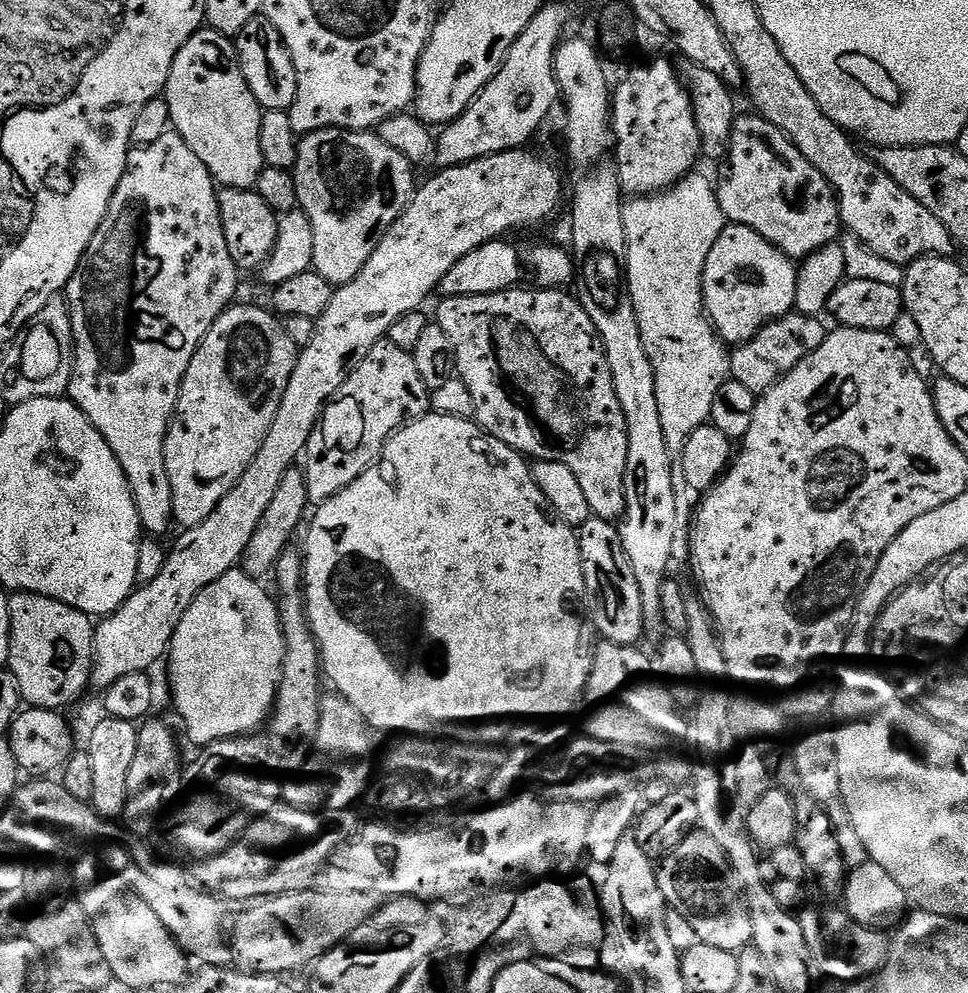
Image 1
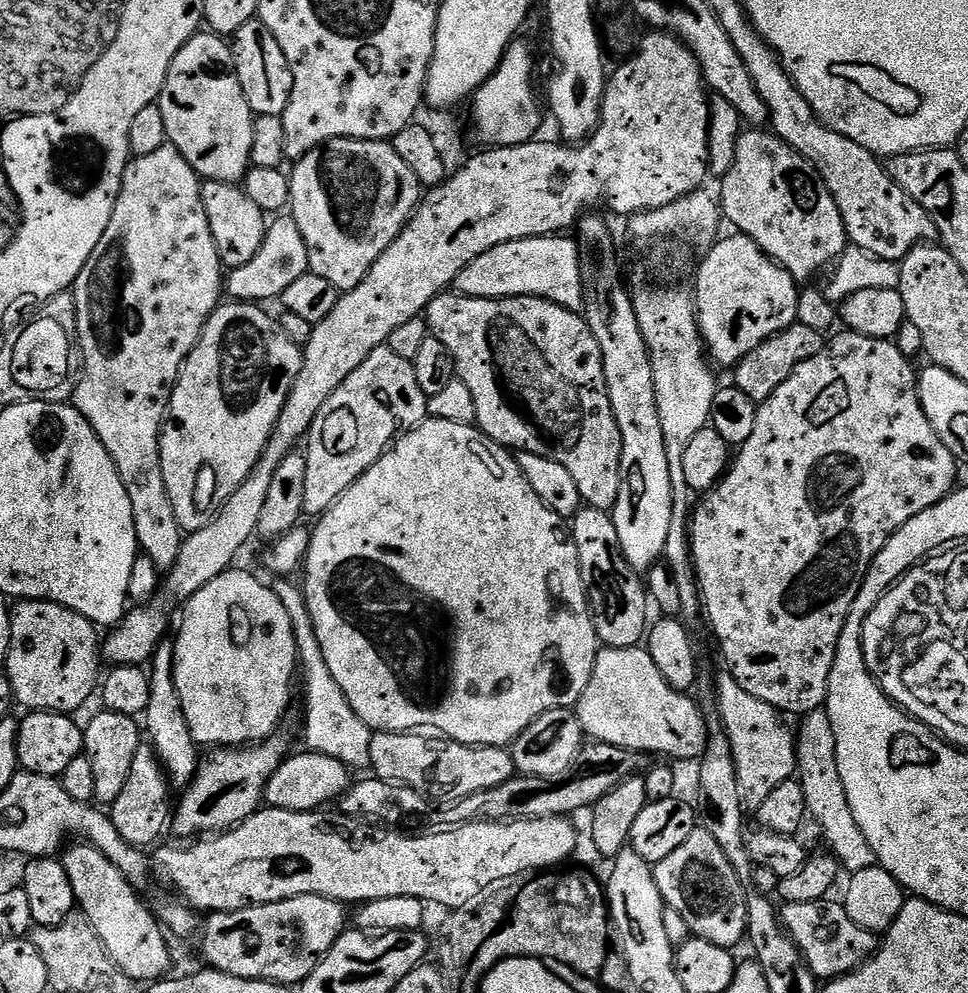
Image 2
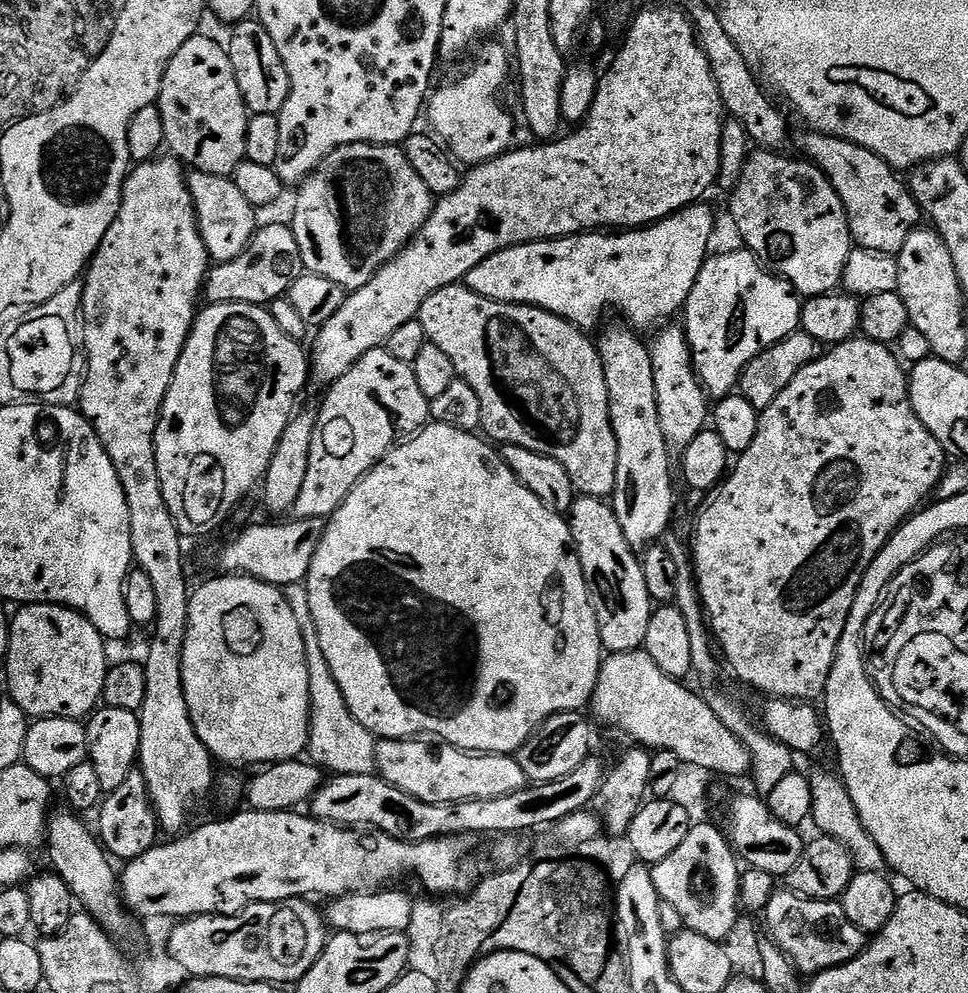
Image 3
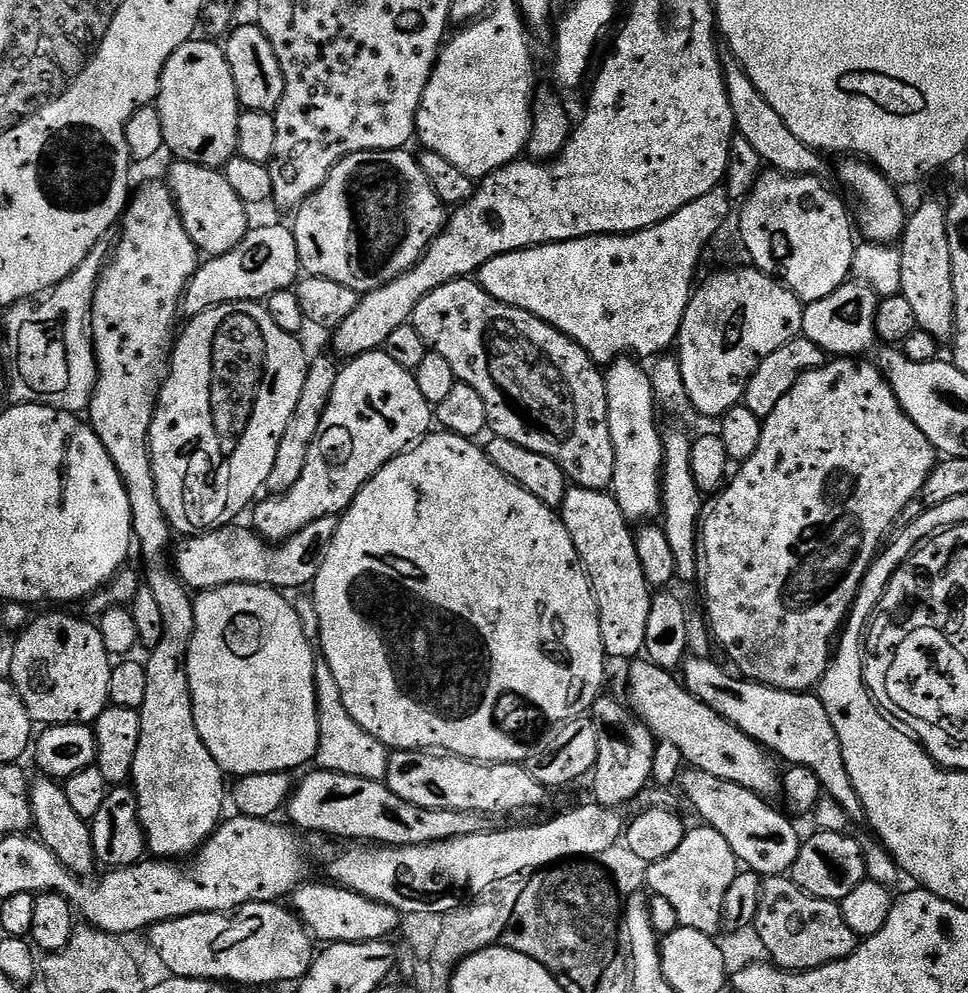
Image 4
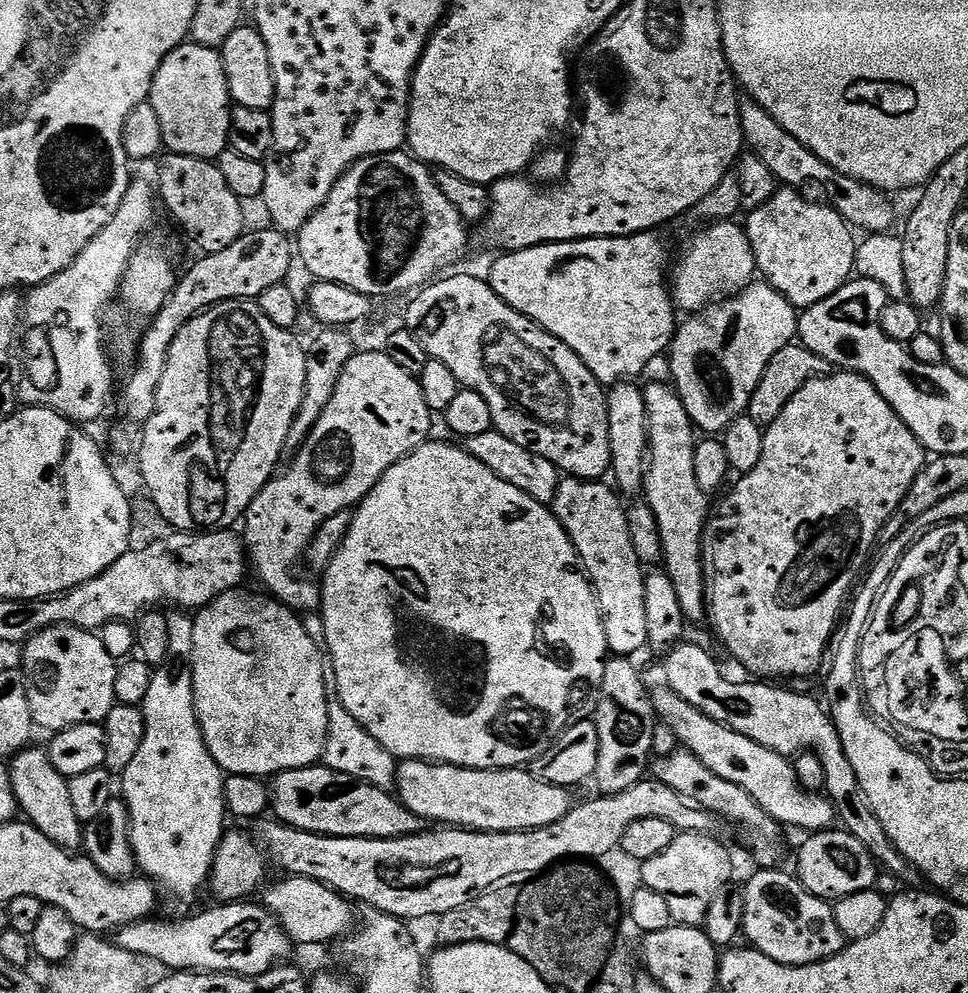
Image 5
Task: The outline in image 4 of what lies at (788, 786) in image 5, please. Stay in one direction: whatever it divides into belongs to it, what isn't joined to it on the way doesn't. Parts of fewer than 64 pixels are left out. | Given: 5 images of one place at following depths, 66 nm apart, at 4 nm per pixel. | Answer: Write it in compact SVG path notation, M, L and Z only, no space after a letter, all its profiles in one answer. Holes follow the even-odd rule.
M647 658L633 659L627 668L627 703L657 741L665 740L678 746L685 765L697 772L714 774L714 778L734 782L765 798L772 798L775 792L777 795L781 791L782 780L778 772L776 776L776 768L771 764L773 761L769 753L755 740L742 734L738 726L726 722L726 718L722 718L697 696L690 694L677 677L676 680L672 677L675 675L669 669L660 668Z

